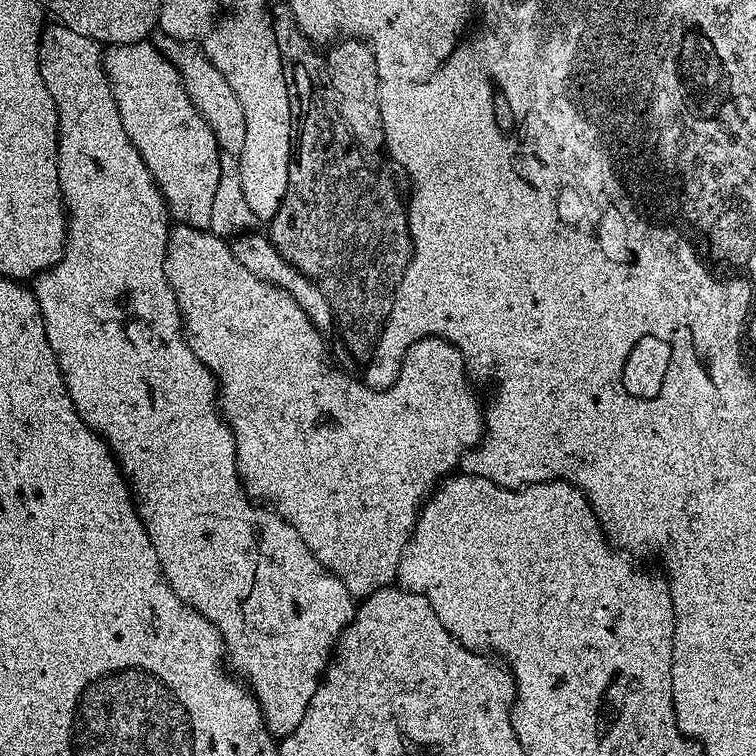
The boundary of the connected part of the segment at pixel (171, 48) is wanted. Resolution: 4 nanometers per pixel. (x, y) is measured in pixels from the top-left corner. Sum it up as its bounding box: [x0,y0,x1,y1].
[150,30,246,138]

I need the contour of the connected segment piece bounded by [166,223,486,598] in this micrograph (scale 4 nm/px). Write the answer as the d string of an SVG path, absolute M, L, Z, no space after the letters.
M177 223L175 227L168 233L168 250L166 252L166 274L169 277L170 282L173 283L173 287L178 290L186 288L186 300L184 299L184 327L185 335L190 346L190 350L194 350L194 354L198 358L198 362L205 364L207 368L214 373L218 381L218 403L220 411L224 413L224 420L232 428L233 434L236 435L236 465L240 471L240 479L244 481L244 490L248 493L249 497L253 501L263 502L265 505L271 506L281 518L286 522L290 522L290 526L294 526L294 530L298 530L298 534L302 534L302 542L306 542L306 546L310 546L310 550L314 554L314 558L318 558L318 562L322 562L322 566L328 569L329 572L333 572L337 578L340 579L346 586L346 590L350 590L350 594L353 598L363 598L374 594L378 590L387 588L397 583L396 575L398 574L398 566L400 565L400 559L402 554L406 550L408 540L412 537L412 531L416 525L416 520L420 516L420 510L424 507L425 500L432 495L434 489L447 477L449 474L457 471L458 465L463 461L464 453L471 452L477 444L480 443L484 435L484 417L486 415L485 409L480 405L480 397L477 389L470 383L469 377L466 375L466 369L464 366L464 359L462 354L456 349L450 342L446 342L442 338L437 336L427 336L422 338L418 342L414 342L414 346L410 346L408 355L404 357L402 366L395 373L393 382L389 388L380 388L375 392L372 388L367 388L363 384L363 379L357 378L355 375L349 374L344 371L343 368L337 366L331 359L324 360L324 352L326 356L326 344L324 348L325 337L322 333L315 328L314 322L307 316L305 310L302 310L301 306L298 306L298 302L291 297L284 289L280 289L276 285L272 285L268 281L263 281L262 278L255 277L250 270L242 266L242 263L232 253L232 245L227 239L215 236L212 231L204 231L202 229L194 229L188 225Z

